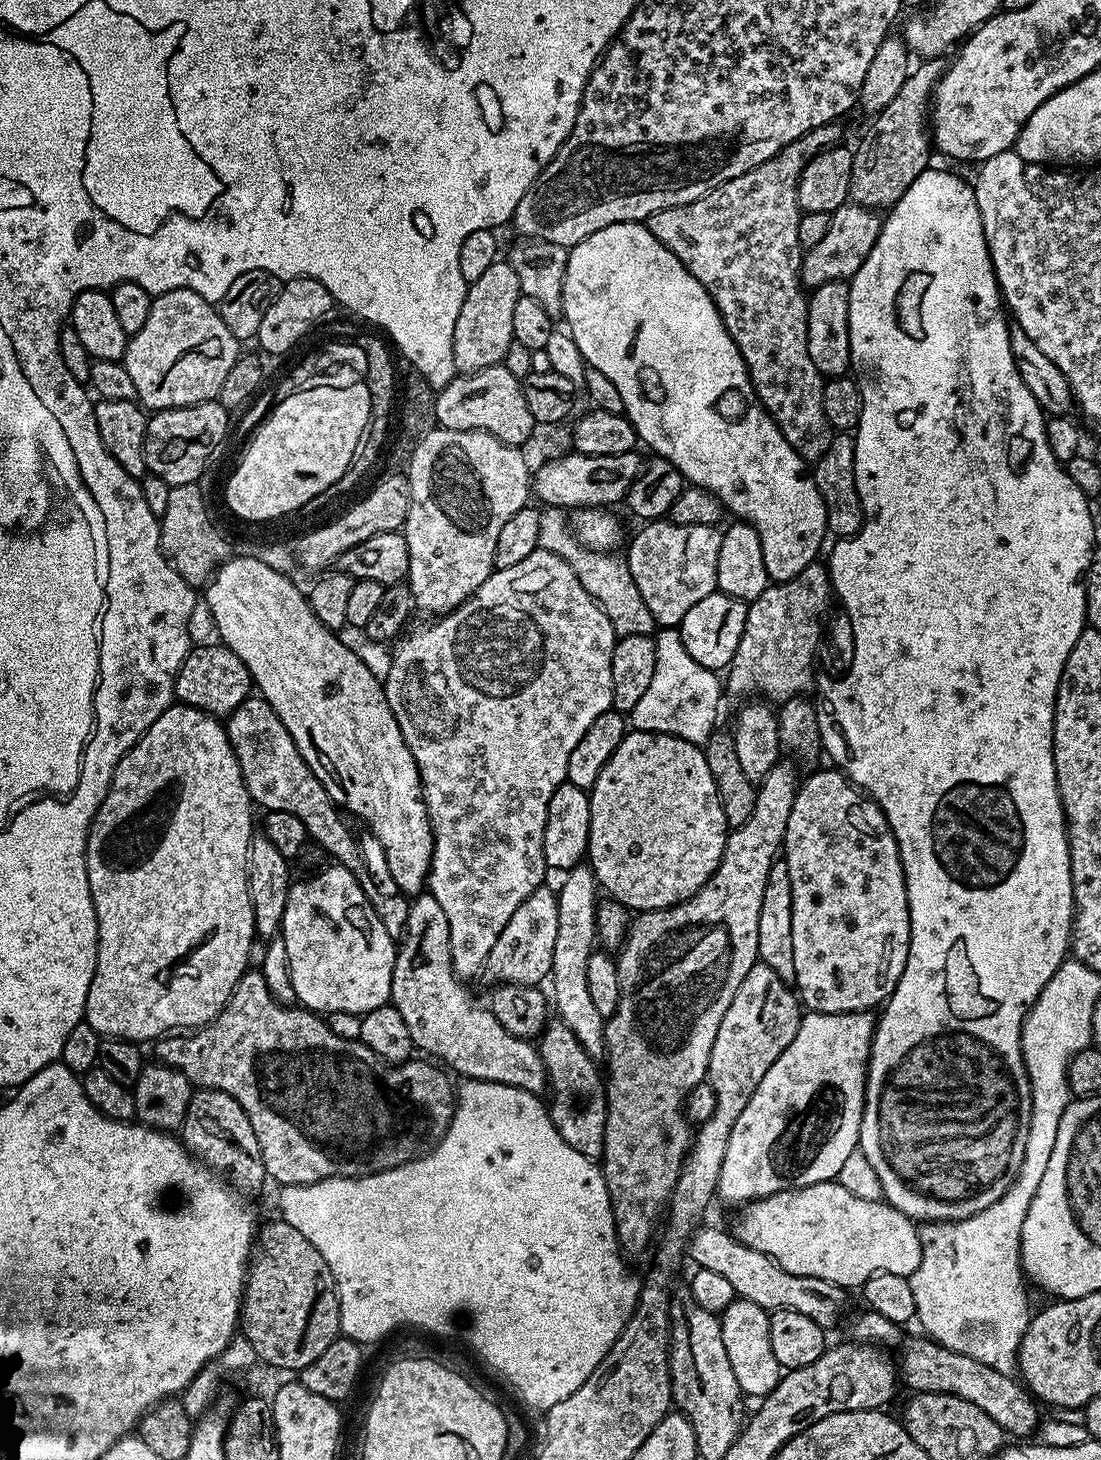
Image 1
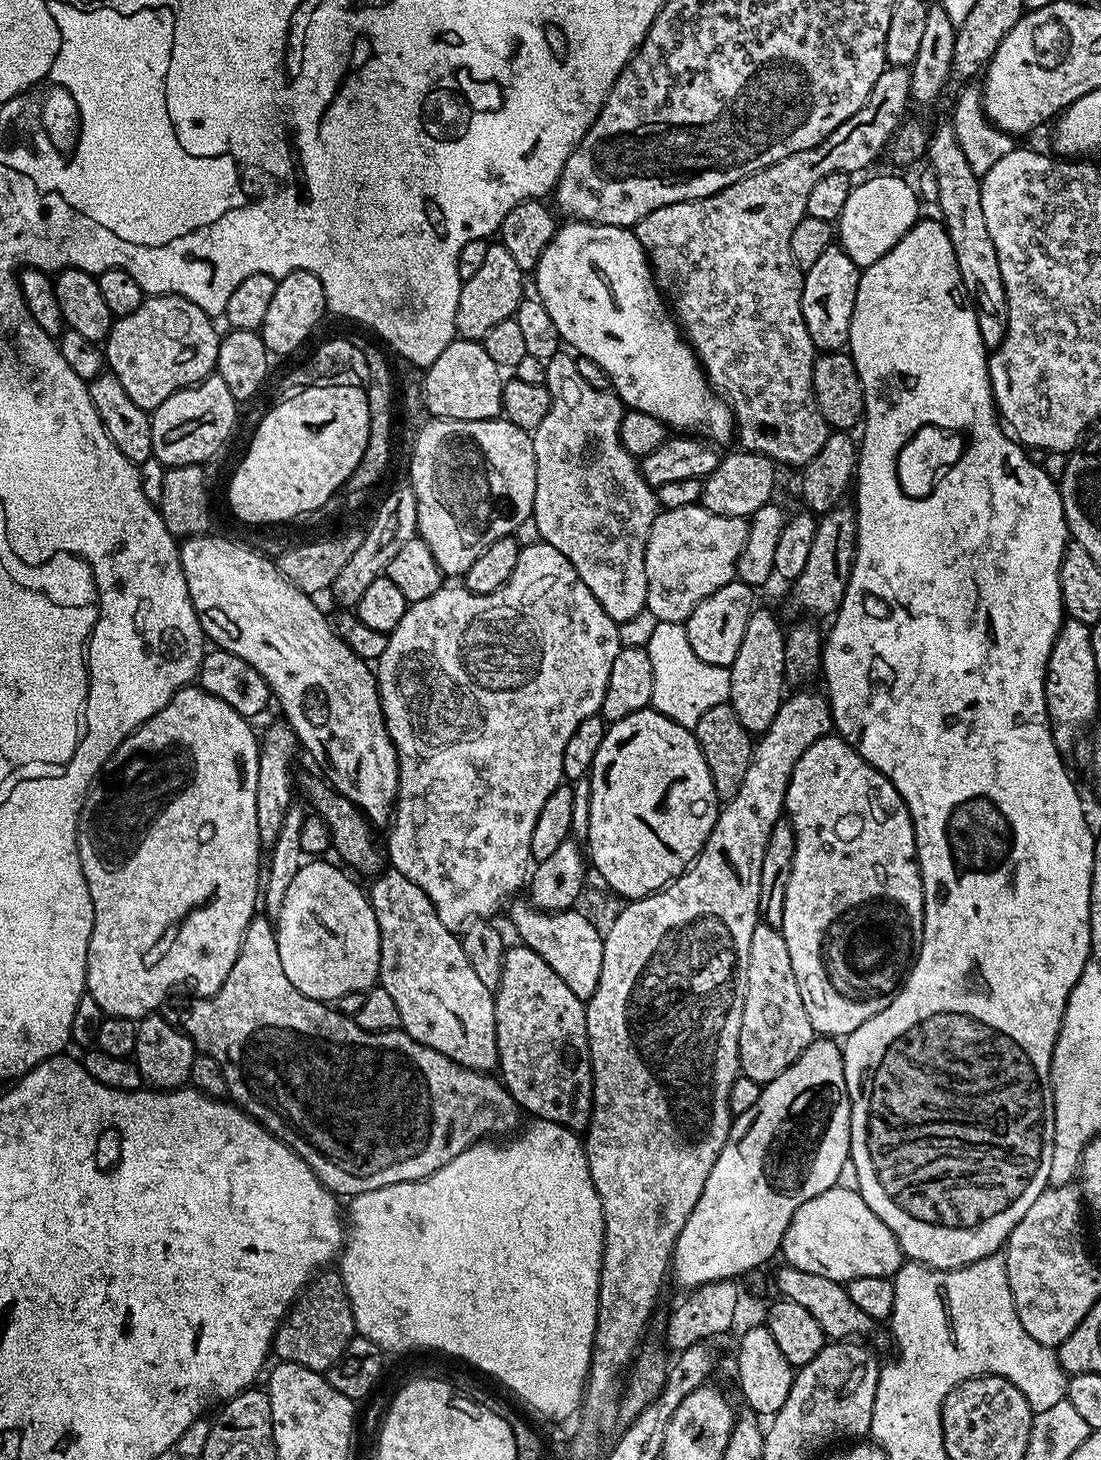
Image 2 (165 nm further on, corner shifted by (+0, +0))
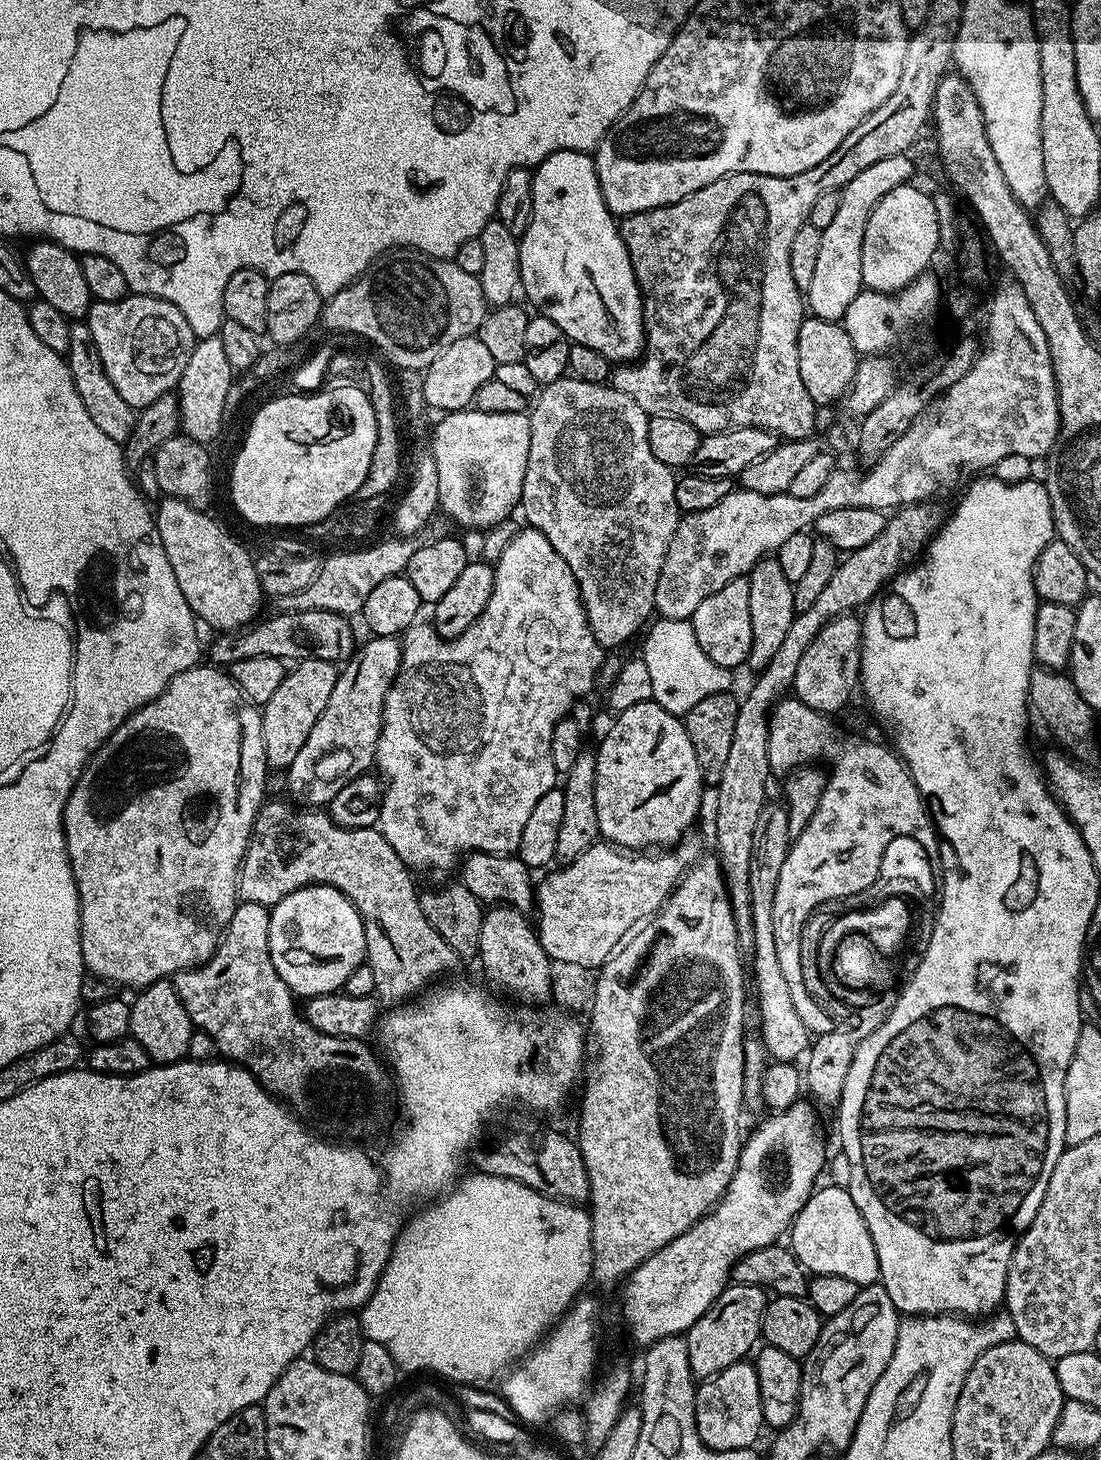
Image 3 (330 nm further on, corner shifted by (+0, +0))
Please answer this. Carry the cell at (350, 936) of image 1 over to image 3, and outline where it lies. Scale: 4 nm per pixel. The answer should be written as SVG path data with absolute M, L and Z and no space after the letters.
M311 884L309 888L299 888L294 890L294 894L271 905L270 958L282 982L286 982L286 986L292 989L297 997L321 996L343 989L350 974L366 960L364 923L360 921L356 907L337 888L331 888L328 884Z

